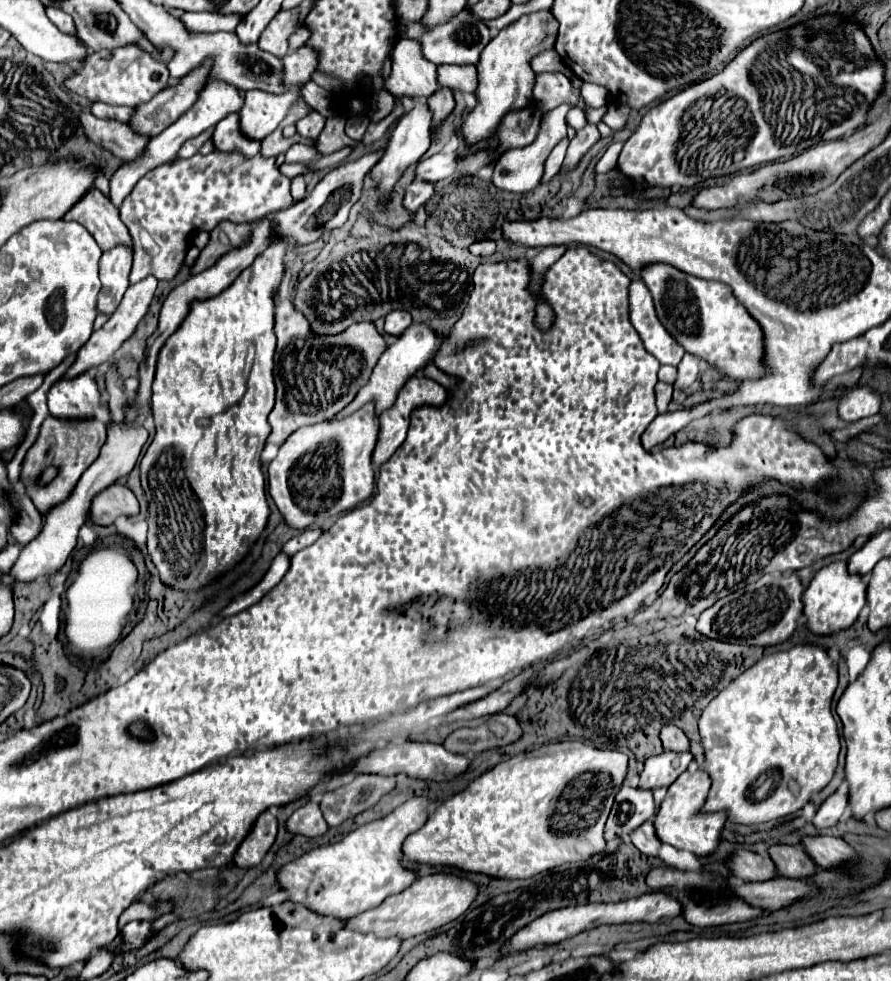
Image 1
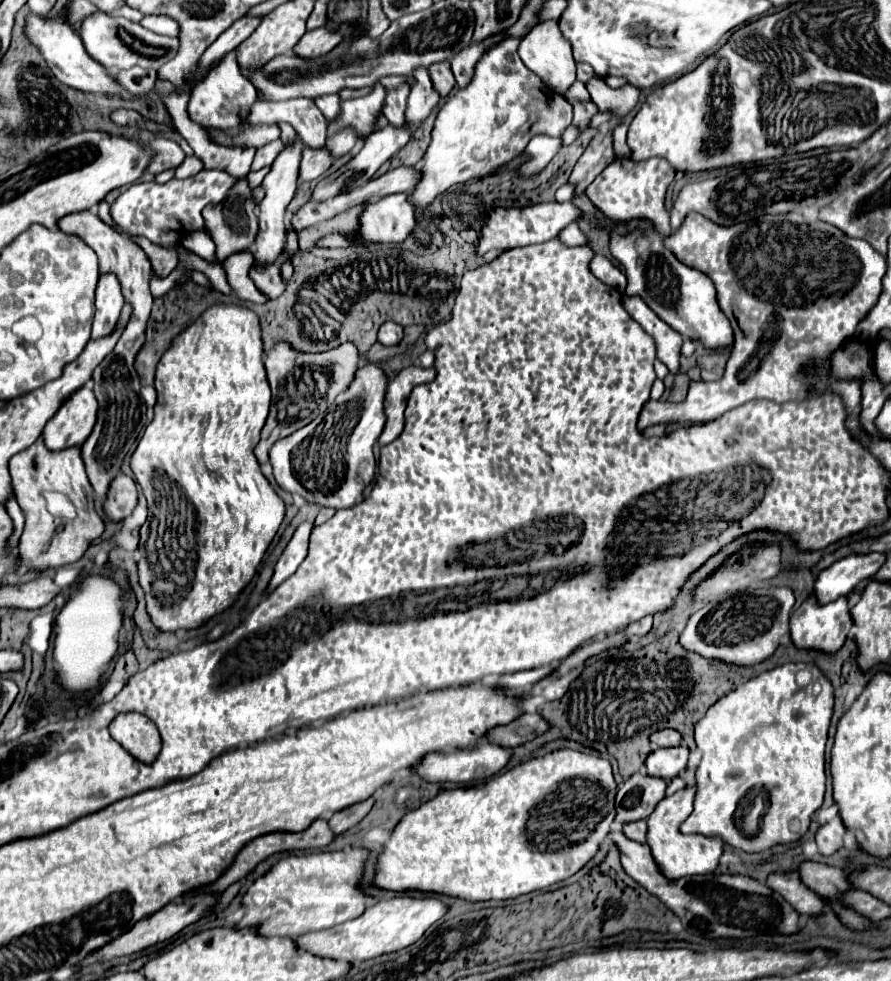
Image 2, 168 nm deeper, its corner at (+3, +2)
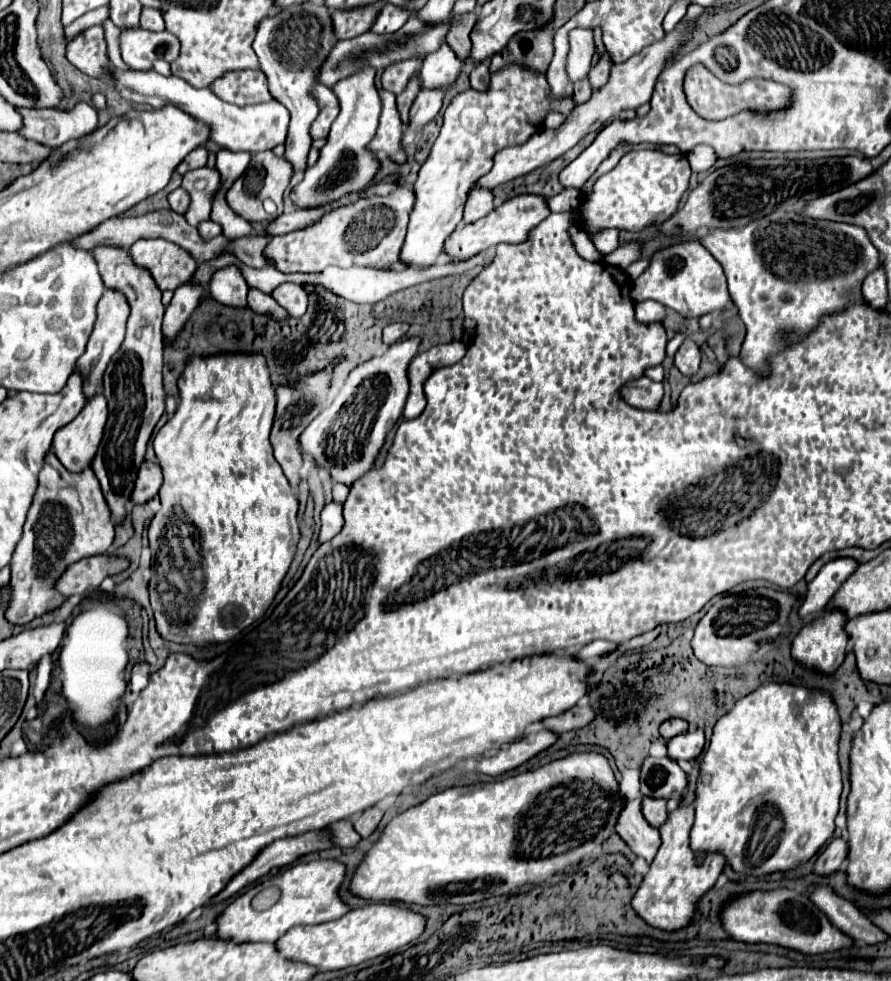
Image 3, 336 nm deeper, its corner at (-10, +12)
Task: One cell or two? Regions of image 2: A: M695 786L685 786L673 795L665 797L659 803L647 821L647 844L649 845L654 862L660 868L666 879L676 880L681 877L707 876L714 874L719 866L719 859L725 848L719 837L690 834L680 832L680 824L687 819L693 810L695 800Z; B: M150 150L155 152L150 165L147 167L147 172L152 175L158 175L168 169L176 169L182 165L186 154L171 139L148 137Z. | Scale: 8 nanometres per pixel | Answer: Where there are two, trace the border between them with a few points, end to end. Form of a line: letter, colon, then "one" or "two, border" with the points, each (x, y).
A: one
B: one

